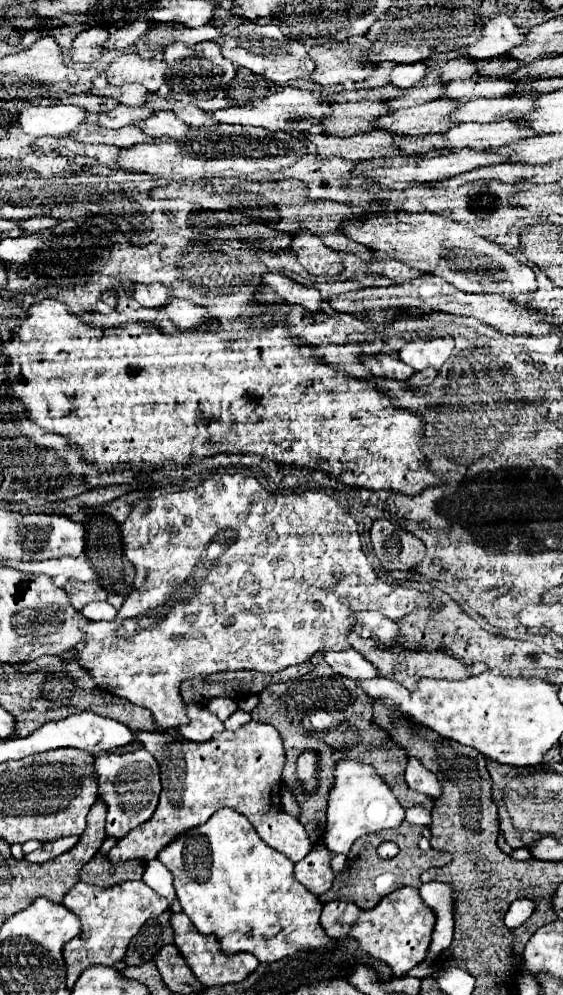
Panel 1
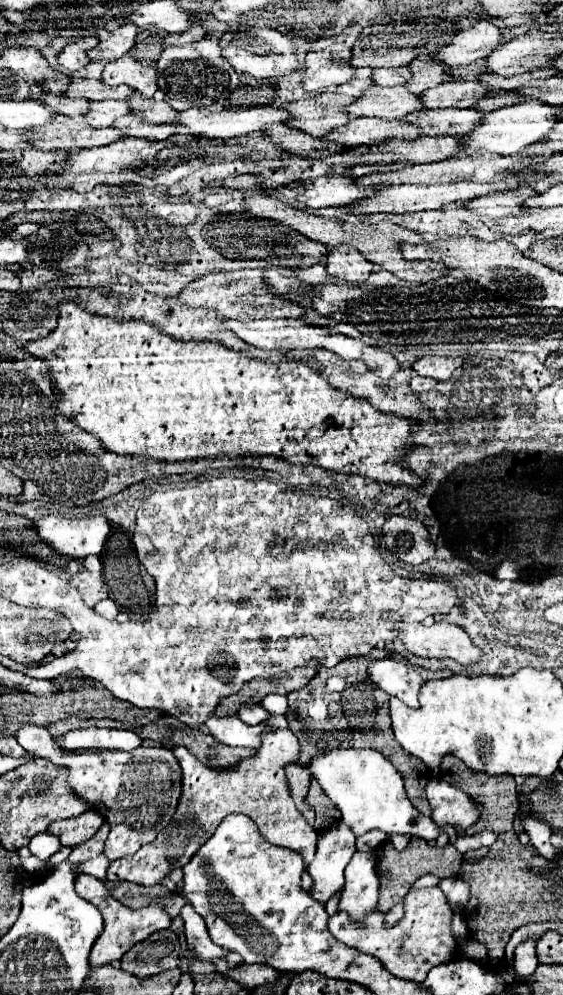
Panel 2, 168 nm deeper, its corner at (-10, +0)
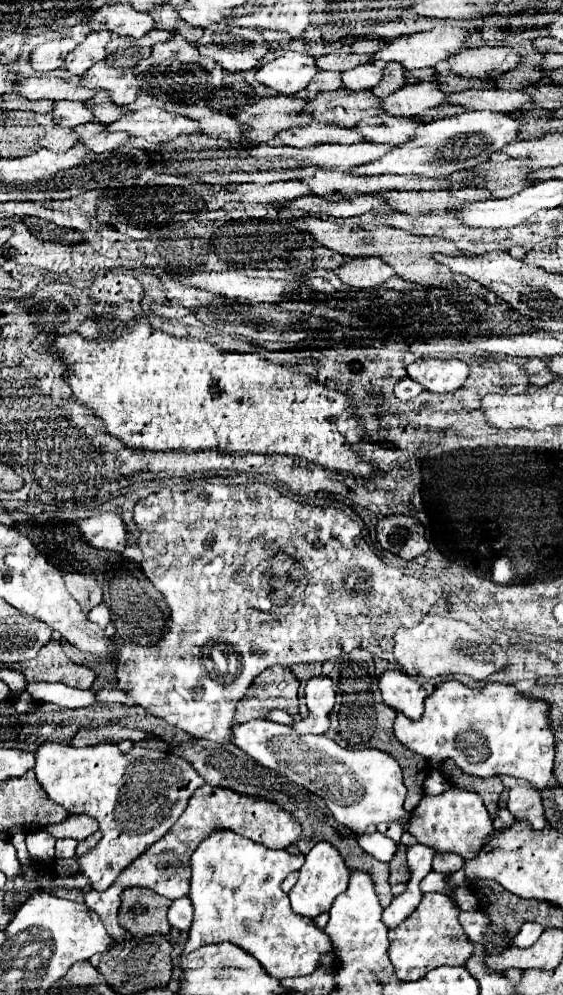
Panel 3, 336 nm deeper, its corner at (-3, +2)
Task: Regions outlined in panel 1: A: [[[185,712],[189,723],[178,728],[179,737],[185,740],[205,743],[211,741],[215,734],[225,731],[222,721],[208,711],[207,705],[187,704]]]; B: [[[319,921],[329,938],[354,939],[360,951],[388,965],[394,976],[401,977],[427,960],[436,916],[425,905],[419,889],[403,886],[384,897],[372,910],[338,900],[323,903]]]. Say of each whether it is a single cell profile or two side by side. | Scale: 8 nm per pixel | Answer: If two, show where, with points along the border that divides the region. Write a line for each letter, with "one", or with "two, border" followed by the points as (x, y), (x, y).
A: one
B: one

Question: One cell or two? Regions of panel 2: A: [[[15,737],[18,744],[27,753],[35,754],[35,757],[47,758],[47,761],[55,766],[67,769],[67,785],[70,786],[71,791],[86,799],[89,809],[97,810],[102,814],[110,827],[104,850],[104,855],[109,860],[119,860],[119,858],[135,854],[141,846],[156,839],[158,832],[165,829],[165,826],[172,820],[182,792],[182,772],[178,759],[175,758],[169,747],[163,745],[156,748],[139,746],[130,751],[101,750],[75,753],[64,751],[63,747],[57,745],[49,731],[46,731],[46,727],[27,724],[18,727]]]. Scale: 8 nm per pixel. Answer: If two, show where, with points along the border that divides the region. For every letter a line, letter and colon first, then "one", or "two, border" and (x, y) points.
A: one

